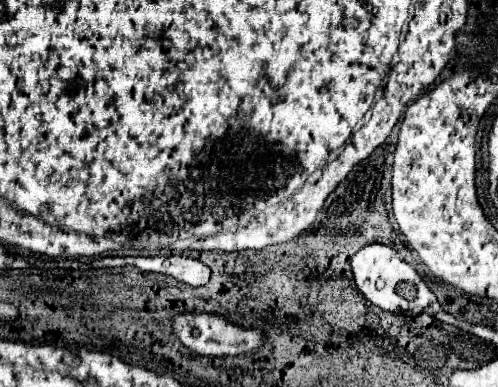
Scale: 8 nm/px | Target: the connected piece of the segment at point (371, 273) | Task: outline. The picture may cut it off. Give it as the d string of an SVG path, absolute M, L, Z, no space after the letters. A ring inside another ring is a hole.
M384 244L364 246L352 258L352 272L354 272L354 282L356 282L358 290L374 306L388 310L388 312L394 312L394 314L408 314L408 316L418 316L418 314L426 312L444 324L456 324L458 326L458 322L448 312L442 310L436 296L430 292L430 288L424 284L424 280L416 274L416 270L398 258L398 252L394 248L384 246ZM404 284L406 284L406 288L400 288Z

